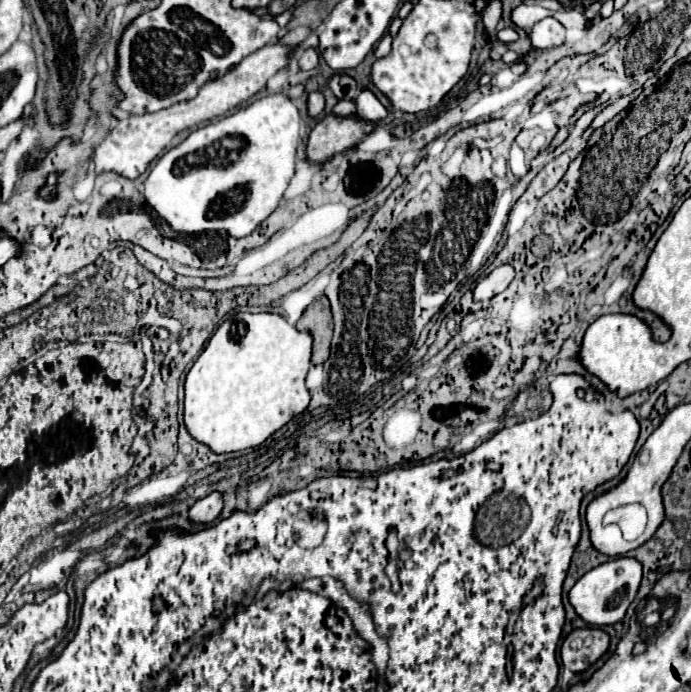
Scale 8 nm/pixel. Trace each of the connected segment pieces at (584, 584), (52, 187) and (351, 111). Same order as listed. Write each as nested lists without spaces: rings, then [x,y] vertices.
[[[621,556],[621,558],[609,560],[605,564],[599,564],[593,570],[589,570],[575,582],[575,586],[569,590],[569,602],[575,608],[575,612],[593,626],[615,624],[625,616],[625,610],[633,602],[641,576],[643,576],[641,564],[635,558]]]
[[[53,172],[53,174],[47,176],[45,184],[39,188],[39,196],[43,200],[51,200],[51,198],[57,196],[57,180],[59,180],[59,174],[57,172]]]
[[[344,98],[333,107],[333,112],[343,117],[353,116],[356,114],[355,102]]]

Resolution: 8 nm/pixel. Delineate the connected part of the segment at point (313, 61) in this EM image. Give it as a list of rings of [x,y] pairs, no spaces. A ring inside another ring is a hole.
[[[307,48],[307,50],[299,52],[297,60],[299,60],[301,70],[313,70],[313,68],[319,66],[319,54],[317,54],[315,48]]]

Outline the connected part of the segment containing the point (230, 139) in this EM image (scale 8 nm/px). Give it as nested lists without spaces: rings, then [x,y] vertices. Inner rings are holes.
[[[271,94],[255,100],[247,108],[197,128],[179,146],[171,148],[155,162],[145,184],[145,198],[157,214],[177,232],[227,230],[235,238],[251,234],[281,202],[285,188],[295,174],[301,116],[285,94]]]

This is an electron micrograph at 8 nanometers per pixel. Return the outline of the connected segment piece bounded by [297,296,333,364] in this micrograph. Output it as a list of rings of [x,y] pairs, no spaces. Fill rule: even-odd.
[[[325,296],[315,298],[297,322],[297,328],[309,330],[313,334],[313,364],[323,364],[329,356],[333,338],[333,318],[329,300]]]

